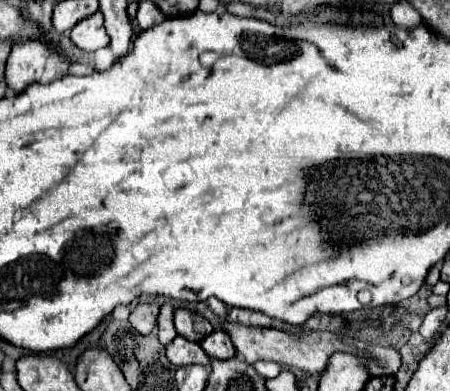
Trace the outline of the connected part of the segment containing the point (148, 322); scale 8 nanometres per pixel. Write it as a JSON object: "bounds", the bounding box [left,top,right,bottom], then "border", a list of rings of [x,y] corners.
{"bounds":[130,301,160,333],"border":[[[148,301],[148,303],[138,303],[134,307],[134,311],[130,313],[130,323],[134,325],[134,329],[138,329],[140,333],[150,333],[156,327],[156,315],[158,315],[160,305],[156,301]]]}

